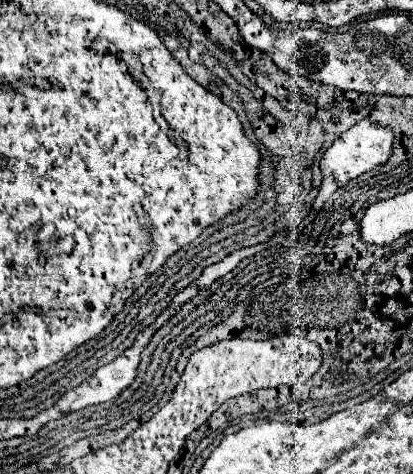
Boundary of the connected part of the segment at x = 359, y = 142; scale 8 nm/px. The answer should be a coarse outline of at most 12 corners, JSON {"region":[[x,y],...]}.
{"region":[[357,121],[323,155],[313,209],[393,153],[389,127]]}

